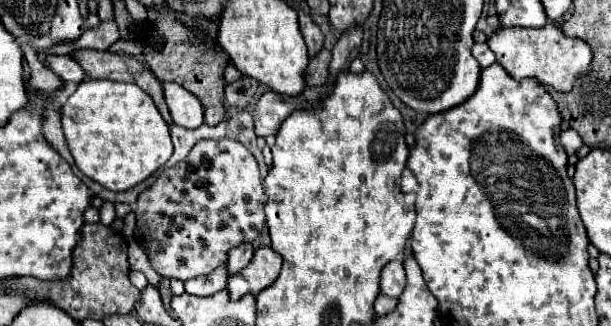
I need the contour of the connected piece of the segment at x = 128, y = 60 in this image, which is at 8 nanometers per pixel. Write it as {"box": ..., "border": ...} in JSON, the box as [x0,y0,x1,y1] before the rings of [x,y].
{"box":[71,49,169,123],"border":[[[79,49],[73,51],[71,57],[83,67],[89,79],[111,79],[139,85],[157,105],[163,119],[169,123],[169,111],[165,105],[165,97],[161,95],[161,81],[157,81],[137,57],[121,55],[113,51],[95,51],[95,49]]]}

